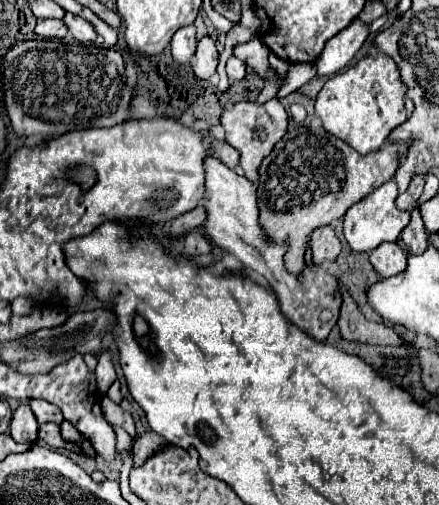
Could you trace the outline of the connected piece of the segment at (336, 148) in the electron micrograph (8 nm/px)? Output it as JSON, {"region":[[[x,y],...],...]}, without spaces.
{"region":[[[303,94],[297,98],[301,98],[301,104],[309,114],[303,122],[291,126],[275,144],[273,152],[265,156],[259,166],[257,188],[261,228],[269,242],[287,246],[285,268],[293,276],[301,276],[301,270],[305,270],[303,256],[309,244],[309,234],[331,224],[333,218],[341,218],[349,206],[391,180],[397,168],[397,158],[407,150],[407,144],[383,144],[381,150],[363,156],[343,140],[325,132],[321,120],[311,110],[311,98],[305,98]]]}

